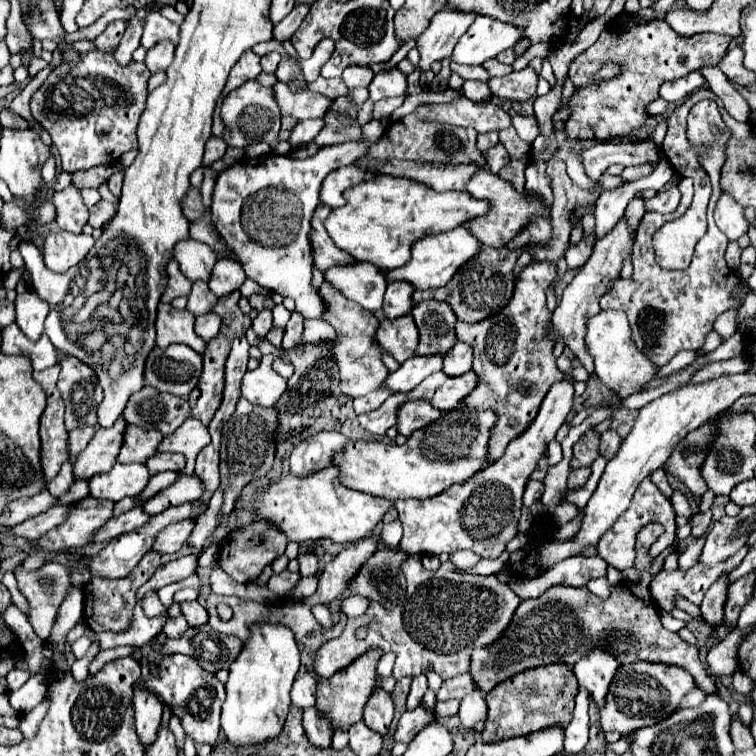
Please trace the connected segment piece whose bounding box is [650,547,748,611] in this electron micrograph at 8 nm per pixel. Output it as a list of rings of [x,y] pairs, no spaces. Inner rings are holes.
[[[748,547],[740,549],[740,553],[728,557],[728,561],[722,561],[720,565],[714,565],[714,567],[696,563],[688,571],[664,571],[662,569],[650,583],[652,601],[656,601],[656,605],[664,611],[672,611],[676,607],[678,597],[684,597],[690,603],[700,605],[706,589],[716,581],[716,577],[720,577],[720,573],[724,571],[736,569],[746,557],[746,553],[748,553]]]

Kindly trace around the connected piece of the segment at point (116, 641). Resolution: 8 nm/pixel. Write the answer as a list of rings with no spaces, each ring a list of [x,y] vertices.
[[[138,601],[134,615],[132,615],[132,625],[124,633],[94,633],[92,629],[88,629],[86,637],[92,641],[96,639],[102,649],[110,649],[110,647],[118,647],[118,645],[142,647],[160,633],[164,621],[166,621],[166,615],[152,617],[152,619],[146,617],[142,611],[142,601]]]

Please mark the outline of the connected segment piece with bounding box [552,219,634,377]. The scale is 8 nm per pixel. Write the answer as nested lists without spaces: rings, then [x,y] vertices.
[[[624,219],[618,221],[618,225],[602,239],[596,241],[594,245],[594,253],[592,257],[586,261],[586,265],[582,269],[578,269],[576,277],[572,279],[572,283],[564,289],[562,299],[554,311],[552,317],[552,333],[554,333],[554,341],[558,341],[560,337],[564,337],[566,345],[572,349],[572,353],[576,355],[576,359],[580,359],[582,367],[588,371],[590,377],[594,377],[594,365],[592,365],[592,357],[586,349],[586,341],[584,341],[584,325],[588,321],[588,317],[594,317],[600,311],[600,297],[610,289],[610,285],[616,281],[616,277],[620,277],[620,267],[624,257],[630,255],[630,249],[634,245],[634,237],[628,231],[628,225]]]

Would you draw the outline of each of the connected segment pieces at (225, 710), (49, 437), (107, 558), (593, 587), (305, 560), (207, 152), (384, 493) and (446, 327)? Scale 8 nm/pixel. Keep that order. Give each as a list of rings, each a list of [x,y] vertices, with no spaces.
[[[276,623],[250,625],[250,639],[230,665],[226,701],[222,705],[222,729],[230,743],[250,745],[280,735],[288,709],[290,687],[300,669],[300,649],[292,629]]]
[[[60,367],[34,371],[34,379],[46,393],[46,409],[40,417],[40,463],[44,469],[44,481],[52,481],[62,463],[68,459],[68,431],[64,427],[64,401],[56,387]]]
[[[194,501],[194,503],[184,503],[184,505],[178,505],[178,507],[170,507],[170,509],[166,509],[164,513],[150,517],[150,519],[148,519],[148,525],[144,525],[144,529],[134,529],[132,533],[124,533],[124,535],[120,535],[118,539],[112,539],[98,555],[84,559],[84,563],[88,565],[92,577],[122,579],[122,577],[126,577],[126,575],[138,565],[138,561],[150,551],[150,547],[152,547],[152,543],[154,543],[154,537],[156,537],[156,533],[158,533],[160,529],[164,529],[164,527],[170,525],[170,523],[184,521],[184,519],[188,519],[188,517],[200,515],[200,511],[202,511],[202,509],[200,509],[200,503],[198,503],[198,501]]]
[[[594,579],[594,581],[590,581],[590,583],[588,583],[588,589],[590,589],[596,597],[600,597],[600,599],[606,599],[606,597],[610,595],[610,585],[608,585],[606,579]]]
[[[304,553],[298,557],[298,561],[300,561],[300,575],[316,575],[320,571],[320,563],[314,553]]]
[[[210,137],[206,141],[206,149],[204,149],[204,167],[210,167],[214,161],[222,159],[226,149],[228,149],[228,145],[220,137]]]
[[[450,411],[428,427],[418,429],[402,447],[396,443],[350,441],[344,445],[344,453],[336,453],[332,465],[340,471],[340,483],[350,489],[384,497],[388,501],[430,499],[486,467],[490,427],[494,421],[496,415],[492,411]]]
[[[424,301],[412,309],[412,317],[420,331],[416,355],[446,355],[458,341],[454,333],[456,315],[448,303]]]

